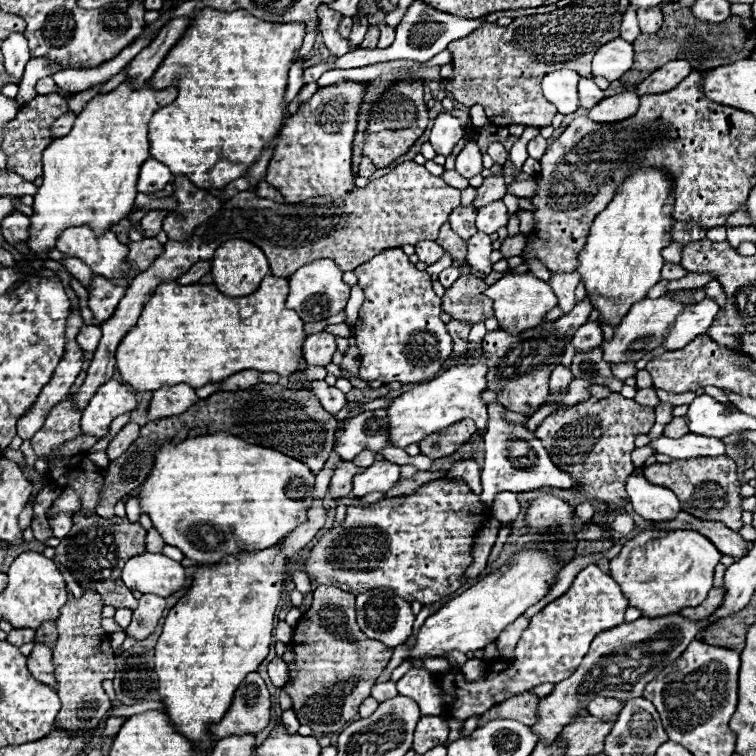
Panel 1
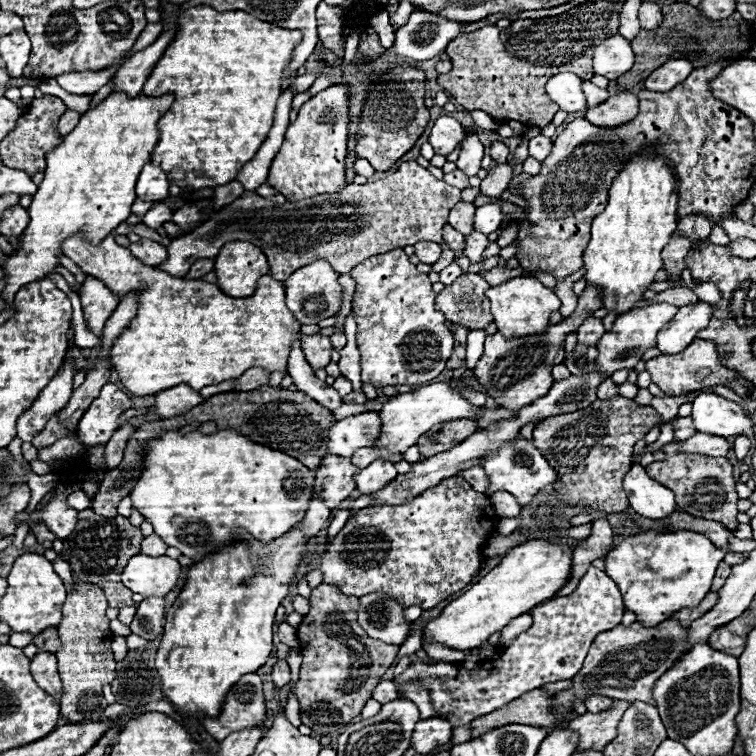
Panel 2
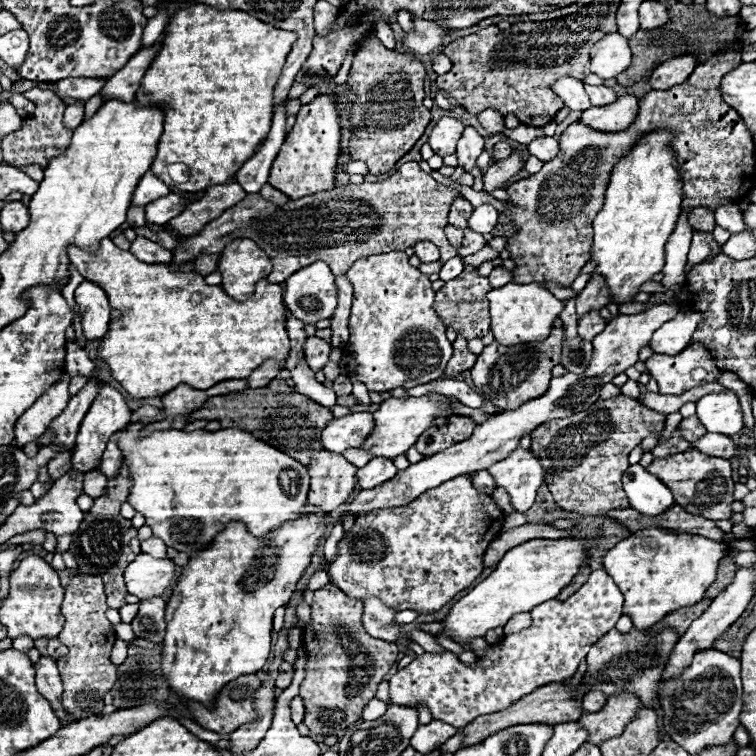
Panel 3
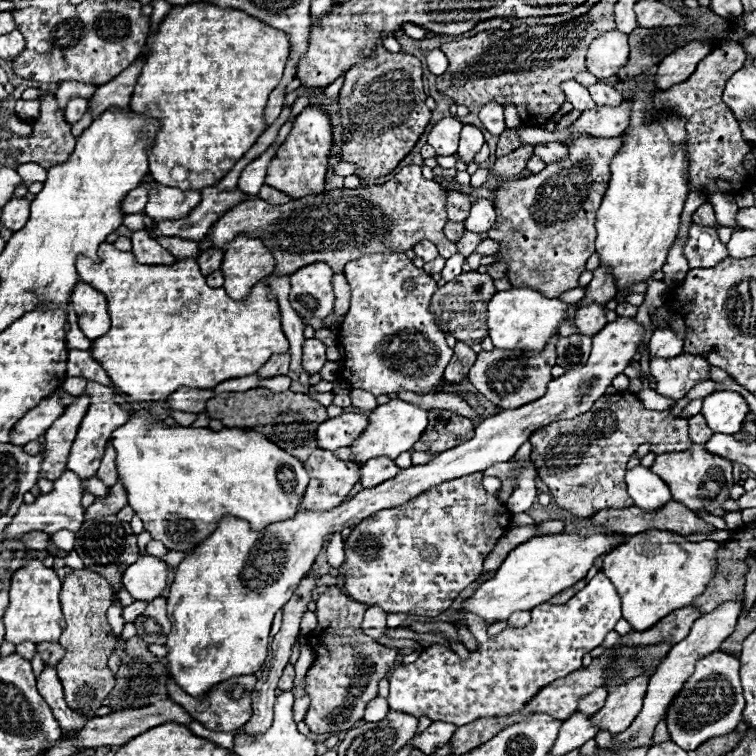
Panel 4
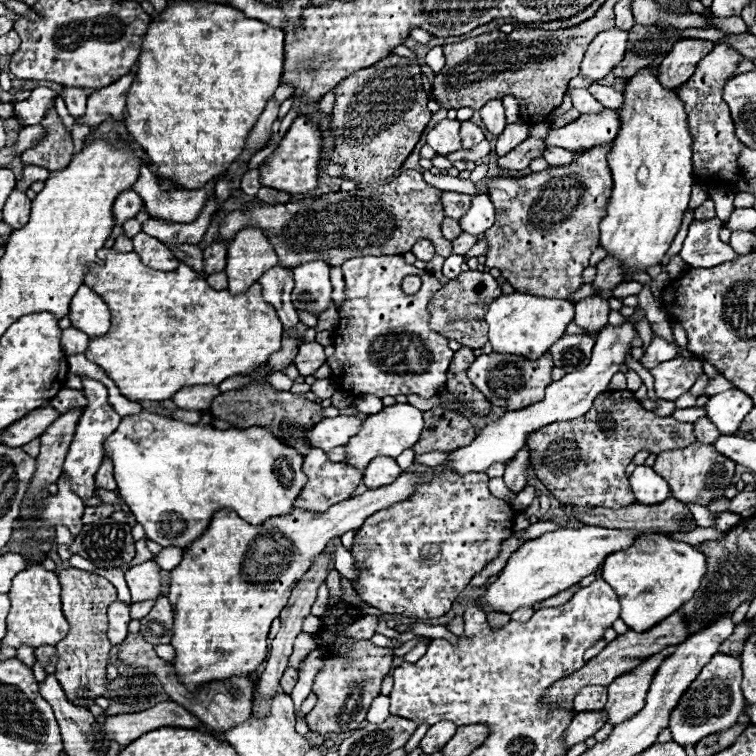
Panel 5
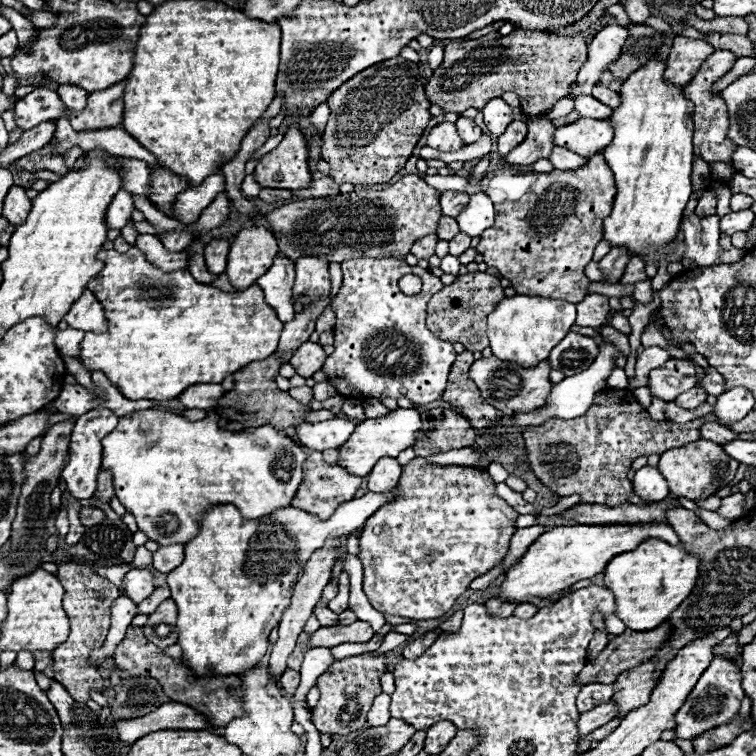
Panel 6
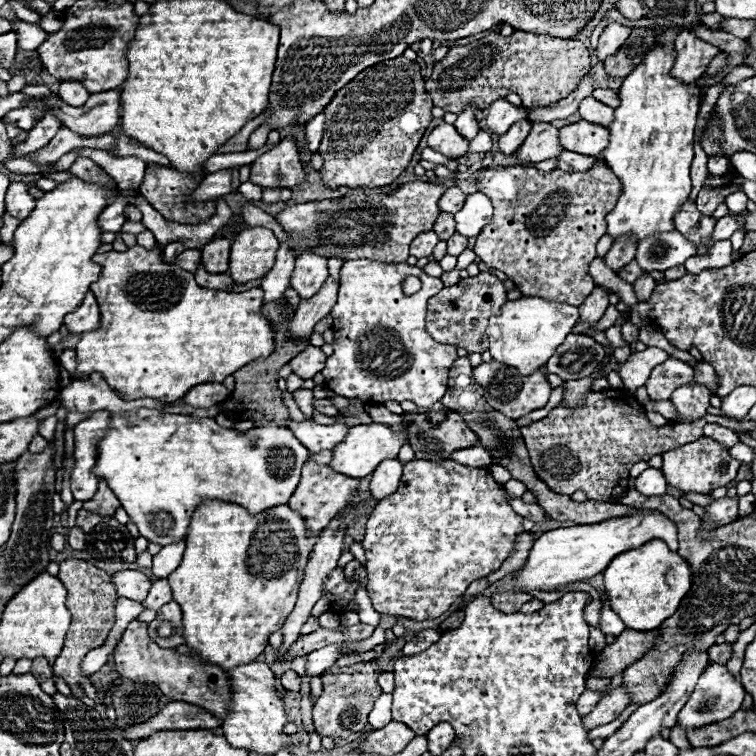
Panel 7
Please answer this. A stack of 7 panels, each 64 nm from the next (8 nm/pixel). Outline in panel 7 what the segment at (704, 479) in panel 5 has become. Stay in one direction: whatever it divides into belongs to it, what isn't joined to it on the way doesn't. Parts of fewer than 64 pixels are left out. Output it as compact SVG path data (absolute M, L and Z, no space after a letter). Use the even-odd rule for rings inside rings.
M706 436L662 454L662 474L666 476L666 482L678 488L680 492L710 494L712 490L732 482L736 478L738 468L740 468L740 462L728 454L728 446L722 446L716 440L710 440Z

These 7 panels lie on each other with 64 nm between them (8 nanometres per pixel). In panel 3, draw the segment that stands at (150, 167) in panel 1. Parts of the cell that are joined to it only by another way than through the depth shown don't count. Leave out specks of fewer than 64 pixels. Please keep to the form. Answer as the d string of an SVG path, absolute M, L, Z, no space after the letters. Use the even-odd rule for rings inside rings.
M148 170L140 178L140 184L134 190L132 204L134 206L144 206L144 204L148 204L152 200L158 200L162 196L168 196L168 194L170 194L170 188L162 180L158 180L158 176L152 170Z

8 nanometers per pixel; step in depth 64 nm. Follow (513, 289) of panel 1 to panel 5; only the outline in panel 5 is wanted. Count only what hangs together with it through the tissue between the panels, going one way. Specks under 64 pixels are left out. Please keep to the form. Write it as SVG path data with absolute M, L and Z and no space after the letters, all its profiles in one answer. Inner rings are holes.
M514 292L498 296L486 314L490 326L490 344L494 352L518 354L528 360L536 360L548 352L548 348L564 336L566 326L574 320L574 304L558 298L542 298L528 292Z

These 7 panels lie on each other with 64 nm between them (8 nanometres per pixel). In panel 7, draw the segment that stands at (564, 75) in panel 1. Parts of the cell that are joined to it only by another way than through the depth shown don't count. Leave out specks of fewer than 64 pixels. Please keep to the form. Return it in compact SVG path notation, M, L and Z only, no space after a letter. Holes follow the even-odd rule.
M592 96L584 98L580 102L578 112L582 114L582 120L588 120L588 122L594 122L594 124L600 124L600 126L610 126L612 120L614 120L614 108L594 100Z

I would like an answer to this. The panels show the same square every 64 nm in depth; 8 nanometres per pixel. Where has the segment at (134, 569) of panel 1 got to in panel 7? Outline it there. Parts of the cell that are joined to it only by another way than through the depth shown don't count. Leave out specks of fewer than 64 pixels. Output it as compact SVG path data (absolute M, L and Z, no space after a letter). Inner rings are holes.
M122 570L112 574L112 584L116 586L118 596L142 602L150 588L152 588L152 580L148 574L140 572L140 570Z

